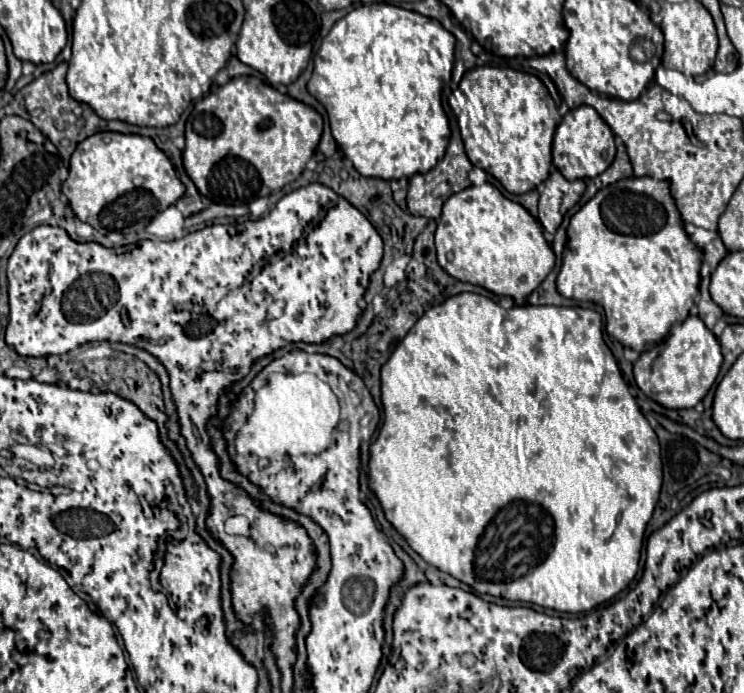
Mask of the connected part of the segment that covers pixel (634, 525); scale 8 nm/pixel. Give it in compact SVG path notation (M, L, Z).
M477 293L453 295L445 299L445 303L431 307L397 343L395 351L381 367L381 401L385 419L377 441L369 449L369 487L377 495L385 519L405 537L409 547L419 553L423 561L453 575L479 593L505 597L509 601L537 603L559 613L589 611L627 589L633 581L639 567L645 527L662 487L662 457L655 431L639 411L613 353L603 341L601 315L597 311L554 305L503 309Z

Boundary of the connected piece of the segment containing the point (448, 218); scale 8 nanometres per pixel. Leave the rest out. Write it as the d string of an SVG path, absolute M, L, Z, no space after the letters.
M483 183L479 187L471 185L445 201L435 231L435 247L437 263L445 273L459 281L481 285L495 295L507 295L513 299L527 299L543 283L543 279L555 265L555 253L551 245L545 241L539 221L525 207L509 201L491 183Z

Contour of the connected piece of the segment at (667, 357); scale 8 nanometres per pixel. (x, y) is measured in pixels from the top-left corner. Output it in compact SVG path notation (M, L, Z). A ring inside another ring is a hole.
M687 317L683 323L675 325L671 333L665 341L639 355L639 359L633 363L633 375L637 387L649 399L669 409L689 409L695 407L715 383L723 355L717 337L705 327L699 317Z

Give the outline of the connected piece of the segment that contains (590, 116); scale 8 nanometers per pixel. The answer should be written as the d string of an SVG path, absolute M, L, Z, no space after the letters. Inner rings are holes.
M581 105L577 109L571 109L561 125L555 131L553 139L553 165L563 173L565 179L587 179L597 177L603 173L615 159L615 143L613 143L613 131L611 127L597 115L597 111L589 105Z

